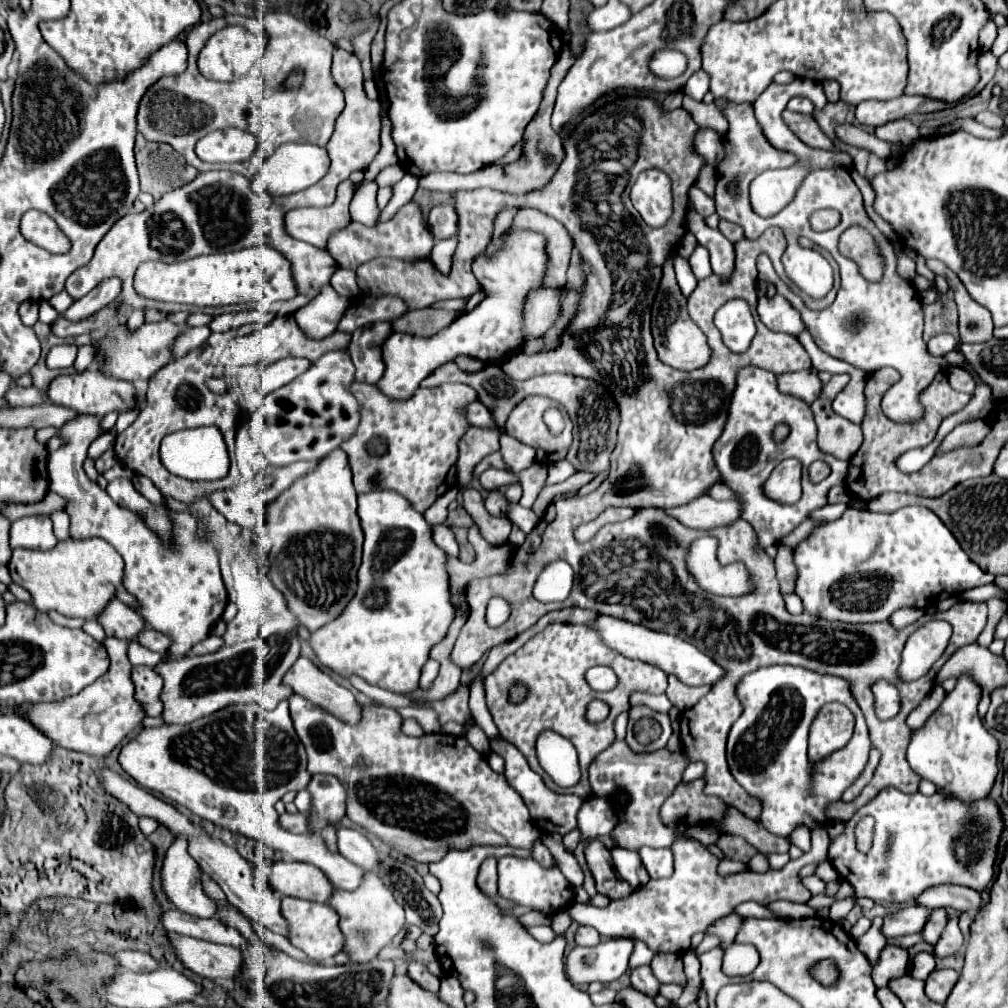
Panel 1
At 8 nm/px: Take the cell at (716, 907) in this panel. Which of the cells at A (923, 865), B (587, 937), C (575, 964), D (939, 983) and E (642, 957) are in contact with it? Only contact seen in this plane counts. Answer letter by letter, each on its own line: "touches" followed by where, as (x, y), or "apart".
A: touches (827, 850)
B: touches (592, 927)
C: touches (617, 937)
D: apart
E: touches (645, 943)

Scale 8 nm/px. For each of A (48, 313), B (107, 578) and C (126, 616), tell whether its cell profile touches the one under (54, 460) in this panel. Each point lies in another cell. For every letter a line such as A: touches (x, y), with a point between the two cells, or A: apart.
A: apart
B: touches (113, 549)
C: touches (139, 615)

